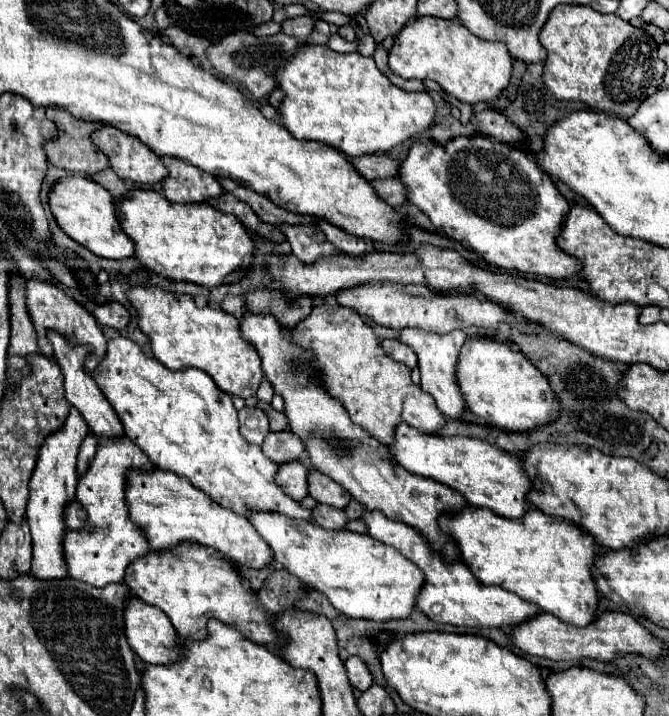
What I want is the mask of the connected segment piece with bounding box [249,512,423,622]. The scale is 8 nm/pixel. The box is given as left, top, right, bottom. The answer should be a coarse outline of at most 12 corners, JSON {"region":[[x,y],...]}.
{"region":[[249,518],[349,618],[409,618],[423,572],[367,534]]}

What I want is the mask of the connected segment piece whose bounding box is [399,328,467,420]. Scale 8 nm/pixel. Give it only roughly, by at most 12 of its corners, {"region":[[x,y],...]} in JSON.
{"region":[[463,330],[399,332],[419,358],[421,388],[439,410],[461,420],[465,400],[455,382]]}

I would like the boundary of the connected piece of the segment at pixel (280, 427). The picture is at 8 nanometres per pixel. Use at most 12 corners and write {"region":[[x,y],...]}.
{"region":[[259,402],[269,412],[271,432],[289,428],[287,416],[275,412],[269,404]]}

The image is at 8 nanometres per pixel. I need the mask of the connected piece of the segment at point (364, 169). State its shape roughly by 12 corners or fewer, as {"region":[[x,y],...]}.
{"region":[[387,154],[351,158],[367,180],[399,174],[399,158]]}

